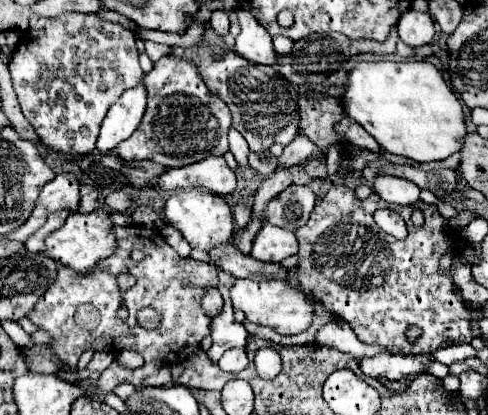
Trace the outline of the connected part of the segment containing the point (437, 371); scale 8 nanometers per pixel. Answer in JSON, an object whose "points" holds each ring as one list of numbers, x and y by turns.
{"points":[[433,361,426,367,424,373,431,374,438,379,443,379,449,374,449,367,438,361]]}

